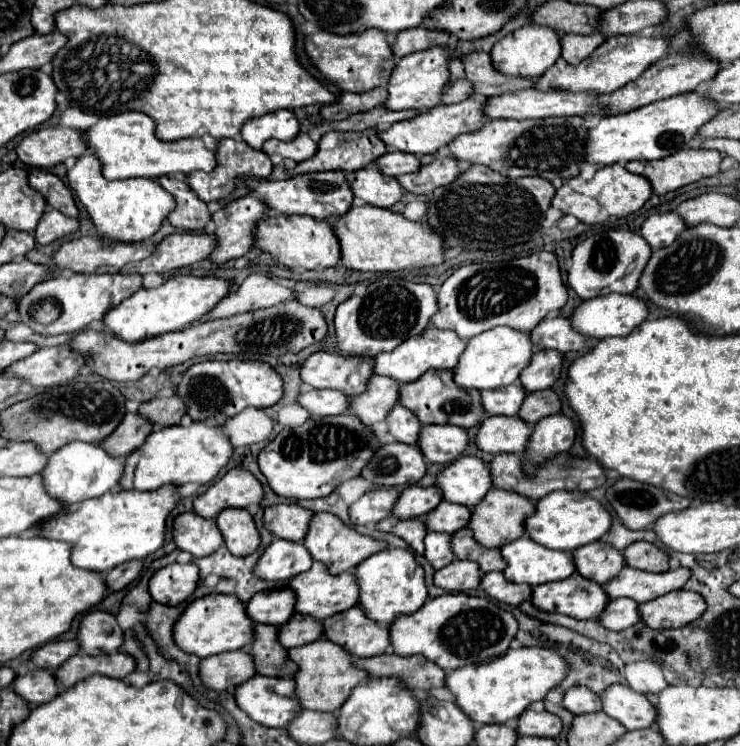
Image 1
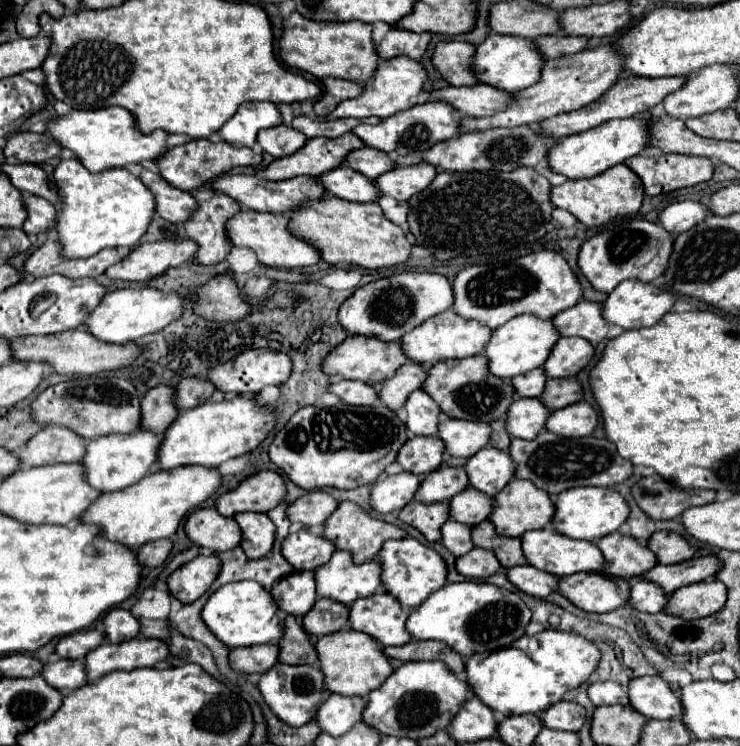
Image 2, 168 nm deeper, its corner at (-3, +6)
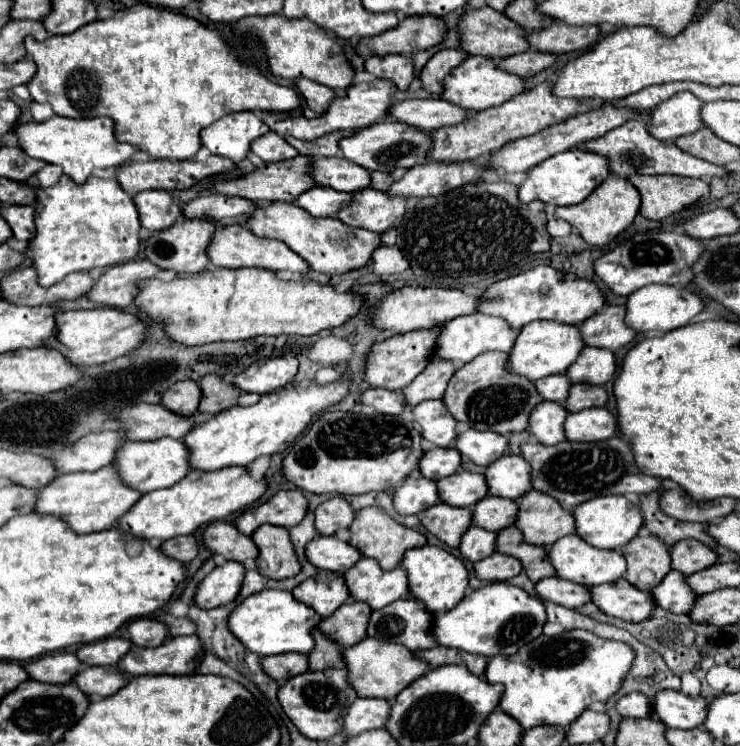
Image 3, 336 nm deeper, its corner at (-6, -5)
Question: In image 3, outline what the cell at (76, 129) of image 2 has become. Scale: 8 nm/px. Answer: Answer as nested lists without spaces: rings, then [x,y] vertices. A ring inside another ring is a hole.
[[[53,116],[45,122],[19,124],[15,128],[15,136],[17,136],[17,146],[25,154],[29,154],[31,158],[43,160],[47,164],[61,166],[63,174],[69,176],[75,184],[83,184],[91,176],[91,170],[95,168],[117,168],[129,162],[131,154],[137,152],[135,146],[121,144],[115,140],[113,122],[107,118],[73,120],[73,118]]]

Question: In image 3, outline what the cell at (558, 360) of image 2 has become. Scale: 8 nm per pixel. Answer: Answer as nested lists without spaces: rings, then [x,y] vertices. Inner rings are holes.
[[[583,348],[579,360],[565,372],[573,384],[607,384],[617,370],[615,356],[605,348]]]

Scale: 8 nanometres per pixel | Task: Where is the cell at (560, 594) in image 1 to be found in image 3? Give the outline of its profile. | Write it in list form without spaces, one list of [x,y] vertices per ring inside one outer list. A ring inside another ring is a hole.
[[[617,580],[613,584],[601,584],[591,588],[595,596],[595,604],[609,616],[627,620],[627,622],[643,622],[653,616],[657,604],[647,590],[639,590],[627,580]]]

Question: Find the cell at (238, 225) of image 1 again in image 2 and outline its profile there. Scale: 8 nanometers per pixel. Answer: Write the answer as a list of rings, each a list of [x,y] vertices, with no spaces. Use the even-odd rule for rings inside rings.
[[[216,193],[212,199],[200,203],[200,209],[192,215],[192,221],[184,223],[184,229],[178,231],[180,237],[190,237],[200,245],[196,259],[202,265],[218,265],[226,259],[234,247],[230,243],[226,223],[240,213],[240,209],[242,207],[238,201]]]

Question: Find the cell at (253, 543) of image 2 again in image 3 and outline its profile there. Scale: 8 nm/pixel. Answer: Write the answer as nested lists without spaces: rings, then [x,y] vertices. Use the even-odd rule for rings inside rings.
[[[265,524],[253,534],[253,540],[259,548],[259,556],[255,560],[257,570],[263,576],[285,580],[301,572],[301,564],[297,560],[287,528]]]

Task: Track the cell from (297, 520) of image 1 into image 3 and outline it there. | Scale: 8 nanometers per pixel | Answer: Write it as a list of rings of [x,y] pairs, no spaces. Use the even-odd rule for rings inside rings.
[[[335,496],[315,510],[315,524],[319,534],[335,534],[339,528],[349,528],[355,520],[355,510],[343,496]]]

